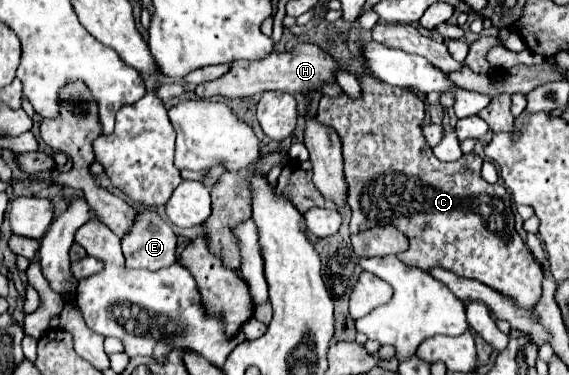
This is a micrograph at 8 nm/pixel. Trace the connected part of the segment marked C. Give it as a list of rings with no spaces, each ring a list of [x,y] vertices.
[[[363,76],[359,78],[361,82],[361,88],[363,88],[363,98],[355,100],[355,98],[349,98],[349,96],[341,96],[341,98],[329,98],[329,96],[323,96],[321,102],[319,102],[319,110],[317,110],[317,122],[319,124],[329,124],[333,126],[333,130],[339,134],[341,138],[341,146],[343,146],[343,158],[345,158],[345,178],[347,178],[347,184],[349,184],[349,208],[351,208],[351,234],[359,234],[363,230],[369,230],[369,228],[375,228],[375,226],[395,226],[399,228],[407,238],[409,238],[409,250],[403,252],[397,257],[403,260],[405,264],[409,266],[419,266],[419,268],[445,268],[445,270],[451,270],[459,276],[465,276],[465,278],[475,278],[475,280],[481,280],[483,284],[503,292],[505,296],[511,296],[519,306],[523,308],[529,308],[533,306],[539,296],[541,296],[541,280],[543,280],[543,272],[541,272],[541,264],[533,258],[533,254],[529,252],[527,244],[521,240],[521,236],[515,232],[515,226],[513,226],[513,212],[511,212],[511,196],[509,192],[501,186],[501,184],[489,184],[483,180],[481,176],[481,166],[483,166],[483,158],[477,156],[475,152],[471,154],[463,154],[457,162],[441,162],[431,146],[427,144],[425,136],[423,136],[423,118],[425,118],[425,104],[423,100],[413,92],[413,90],[407,90],[407,88],[397,88],[397,86],[389,86],[373,76]]]

